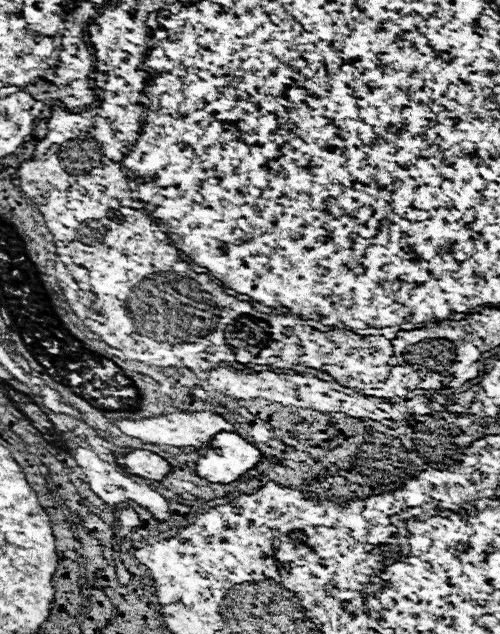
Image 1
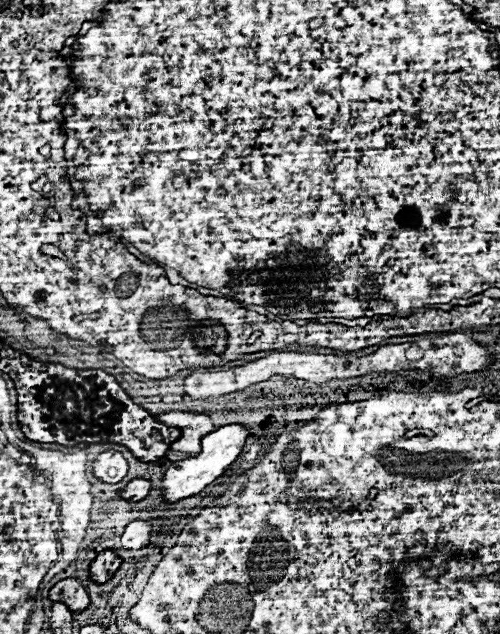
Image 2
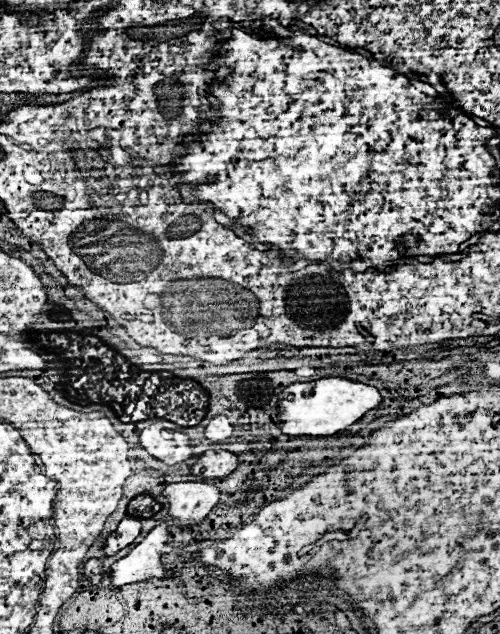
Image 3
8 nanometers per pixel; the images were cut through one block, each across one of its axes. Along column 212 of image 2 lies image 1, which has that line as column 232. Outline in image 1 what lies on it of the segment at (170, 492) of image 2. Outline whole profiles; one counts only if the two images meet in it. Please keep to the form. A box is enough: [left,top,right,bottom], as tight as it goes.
[196,432,262,484]

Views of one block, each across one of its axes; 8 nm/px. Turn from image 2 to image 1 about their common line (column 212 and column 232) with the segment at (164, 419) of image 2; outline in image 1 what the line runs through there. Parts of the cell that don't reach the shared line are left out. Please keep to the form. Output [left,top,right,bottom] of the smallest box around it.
[114,412,234,448]

